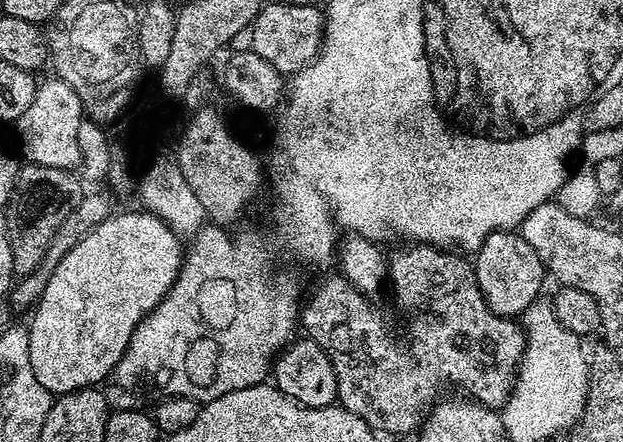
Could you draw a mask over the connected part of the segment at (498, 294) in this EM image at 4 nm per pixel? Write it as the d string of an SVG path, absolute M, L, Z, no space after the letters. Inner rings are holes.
M517 230L494 231L482 242L473 260L476 281L497 315L520 317L528 305L539 302L542 282L548 279L546 264ZM478 258L478 259L477 259Z

